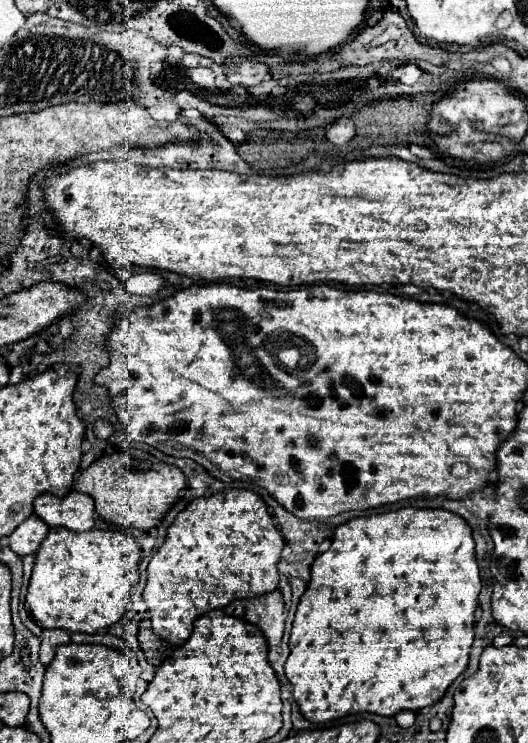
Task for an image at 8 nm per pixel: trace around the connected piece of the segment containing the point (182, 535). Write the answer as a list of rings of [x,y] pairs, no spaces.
[[[230,488],[218,492],[210,498],[202,496],[192,500],[168,528],[164,544],[152,556],[148,564],[148,582],[142,592],[148,604],[150,624],[158,638],[168,644],[182,644],[192,632],[192,622],[210,610],[224,608],[238,598],[254,598],[264,592],[278,588],[276,564],[280,560],[280,550],[284,548],[284,538],[278,534],[274,518],[268,514],[264,500],[252,490]]]

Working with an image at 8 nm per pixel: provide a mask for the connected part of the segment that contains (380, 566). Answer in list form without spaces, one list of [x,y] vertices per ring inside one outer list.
[[[402,508],[398,512],[386,512],[376,516],[352,518],[340,524],[332,536],[330,548],[316,556],[310,568],[310,582],[306,592],[298,602],[298,610],[294,616],[292,632],[290,632],[290,656],[284,664],[284,672],[288,682],[294,688],[294,700],[300,706],[300,712],[310,722],[326,722],[346,714],[356,712],[372,712],[382,716],[394,716],[402,710],[422,710],[438,702],[448,686],[466,670],[468,654],[474,640],[474,612],[478,606],[478,594],[482,588],[482,578],[476,562],[472,528],[466,520],[448,510],[420,510],[420,508]]]

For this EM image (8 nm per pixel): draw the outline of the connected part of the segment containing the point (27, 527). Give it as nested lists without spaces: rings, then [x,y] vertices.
[[[32,514],[28,520],[24,520],[24,524],[20,524],[20,528],[16,528],[8,536],[8,544],[18,556],[34,554],[42,542],[42,538],[46,536],[46,532],[48,532],[48,524],[44,524],[44,520],[40,520],[36,514]]]

